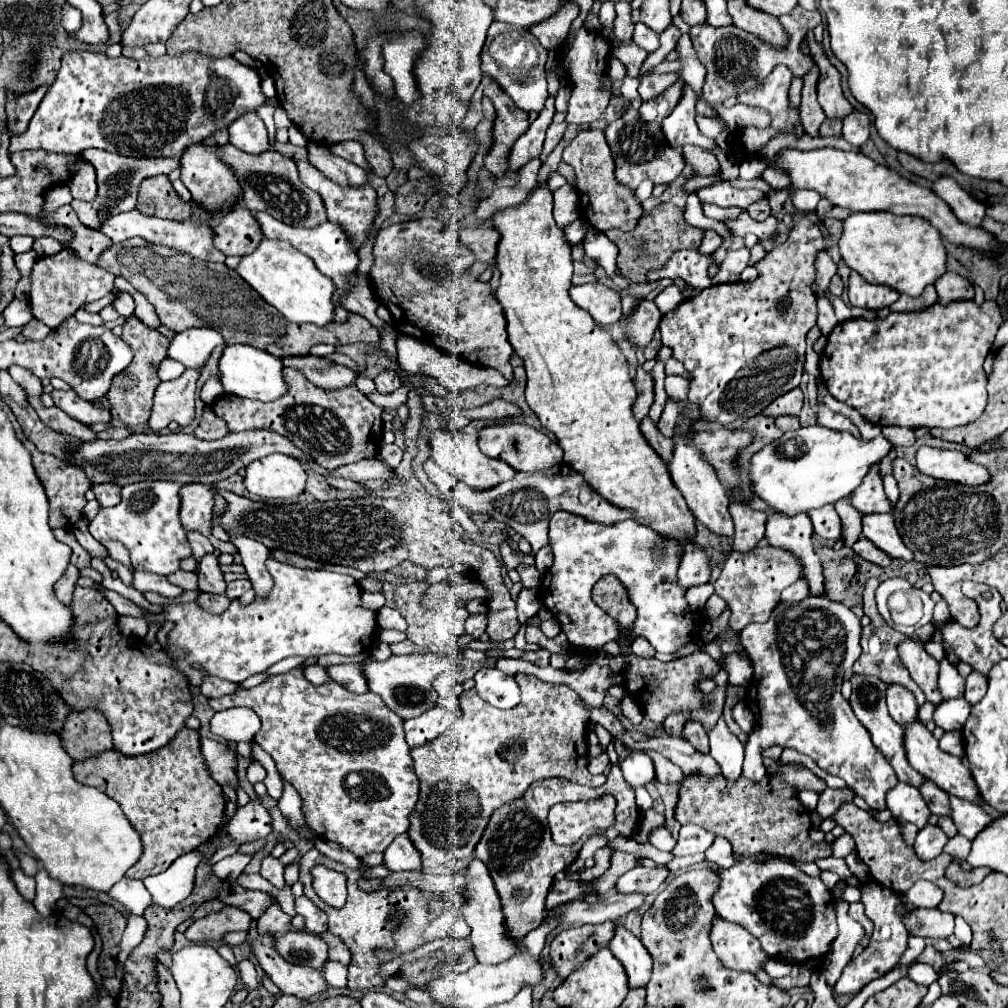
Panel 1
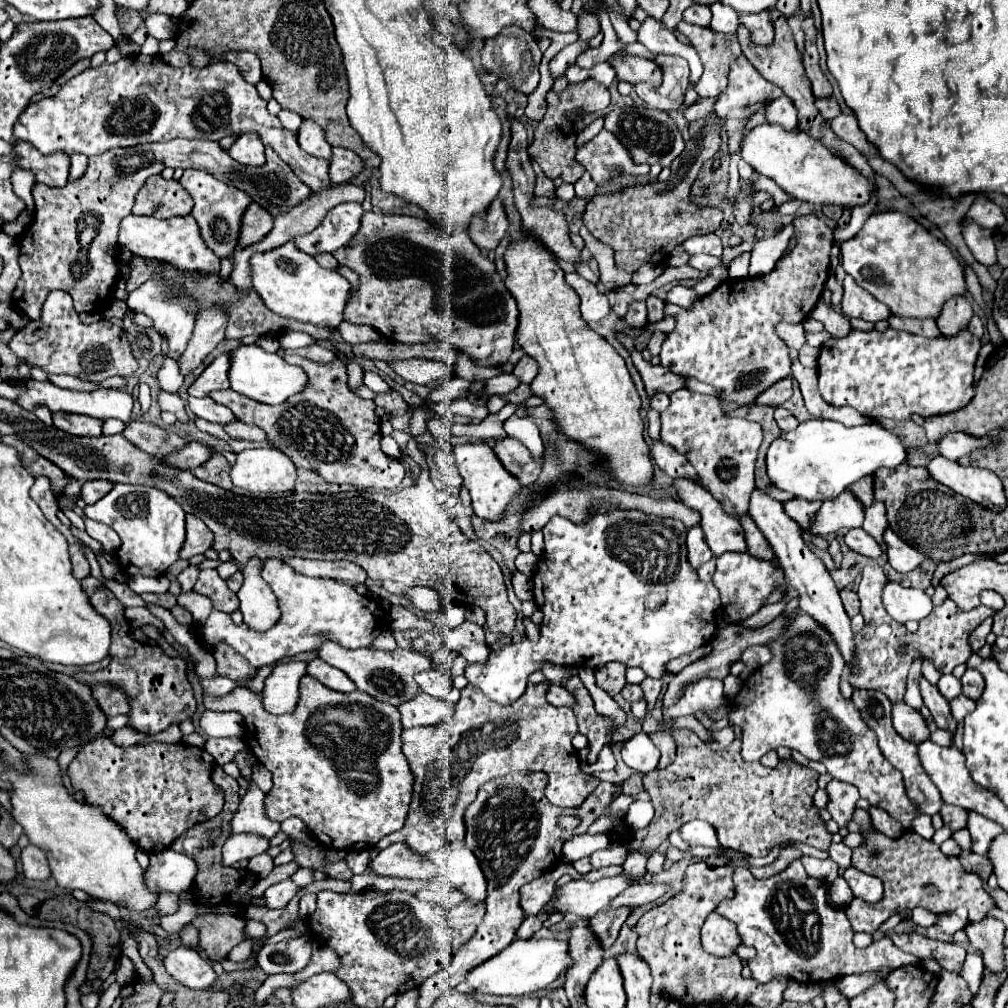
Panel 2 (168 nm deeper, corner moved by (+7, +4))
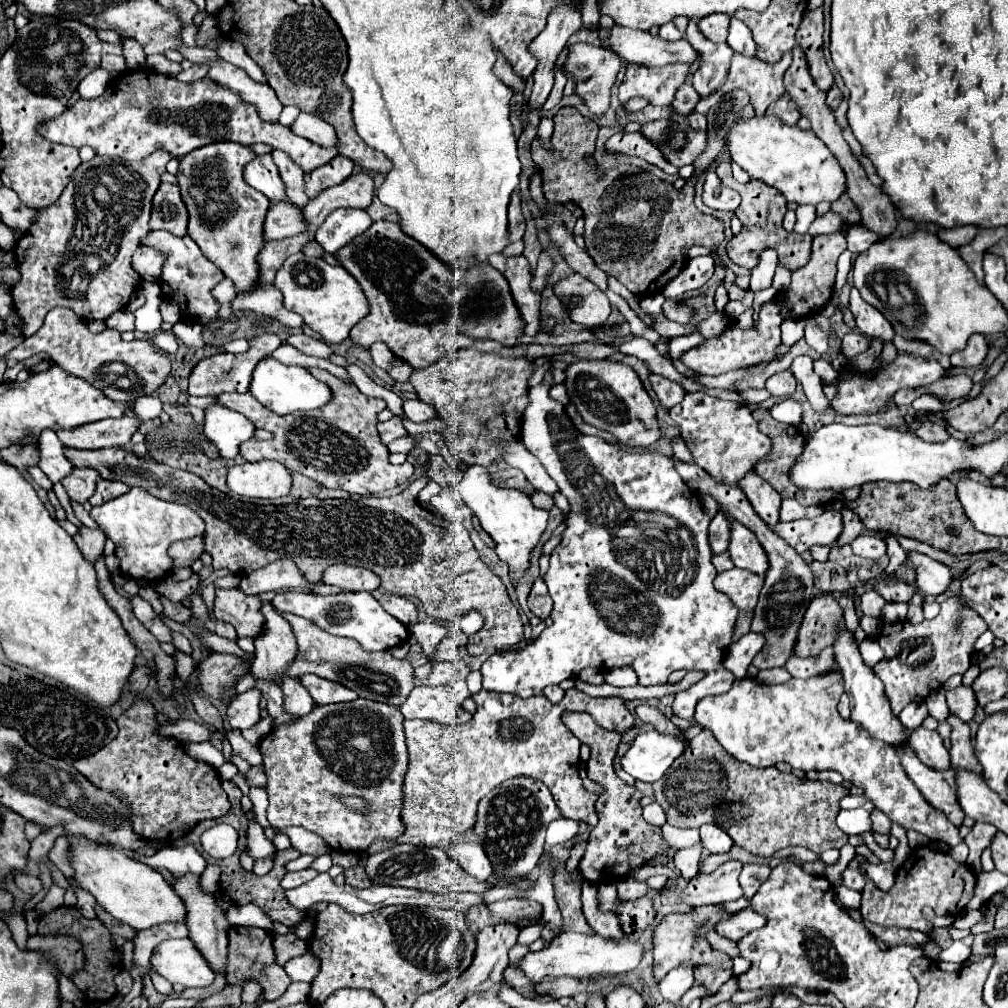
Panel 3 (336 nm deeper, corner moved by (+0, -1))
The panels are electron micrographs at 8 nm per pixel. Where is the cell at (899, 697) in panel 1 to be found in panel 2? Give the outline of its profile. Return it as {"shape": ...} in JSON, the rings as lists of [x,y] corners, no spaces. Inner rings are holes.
{"shape":[[[899,700],[893,704],[893,728],[911,742],[923,742],[923,738],[929,738],[929,730],[925,724],[925,718],[919,714],[919,710],[905,704],[905,700]]]}

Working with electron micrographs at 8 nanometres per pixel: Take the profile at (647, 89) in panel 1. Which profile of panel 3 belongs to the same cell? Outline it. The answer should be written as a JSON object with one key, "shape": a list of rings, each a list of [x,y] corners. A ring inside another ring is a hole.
{"shape":[[[588,43],[570,45],[568,51],[570,53],[568,53],[566,63],[562,65],[562,73],[568,79],[576,81],[574,93],[578,97],[582,97],[582,101],[588,105],[588,109],[594,115],[598,115],[598,117],[606,115],[606,111],[608,111],[608,91],[612,89],[612,85],[616,81],[622,59],[614,51],[608,51],[608,49],[602,49],[602,47],[596,47],[596,45],[588,45]]]}

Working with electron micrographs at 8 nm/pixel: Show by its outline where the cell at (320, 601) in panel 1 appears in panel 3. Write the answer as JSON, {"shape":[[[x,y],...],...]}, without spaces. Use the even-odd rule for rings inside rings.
{"shape":[[[282,591],[275,596],[272,604],[278,611],[302,615],[304,619],[312,621],[314,625],[322,627],[328,633],[358,641],[364,651],[388,651],[408,639],[408,627],[390,613],[386,613],[380,607],[380,603],[366,591],[358,591],[358,593],[342,591],[338,595],[326,595],[326,597],[304,591]]]}

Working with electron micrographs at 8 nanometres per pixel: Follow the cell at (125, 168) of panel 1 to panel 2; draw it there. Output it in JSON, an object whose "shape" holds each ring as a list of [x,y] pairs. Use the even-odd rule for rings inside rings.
{"shape":[[[169,140],[169,142],[159,142],[159,144],[141,144],[135,148],[113,148],[97,156],[89,156],[89,166],[87,172],[81,180],[75,184],[67,184],[63,188],[51,188],[43,186],[37,182],[33,186],[33,200],[35,200],[35,214],[31,226],[17,236],[17,244],[21,248],[19,264],[21,264],[21,280],[13,292],[13,304],[19,308],[23,314],[27,314],[31,320],[41,318],[41,308],[51,290],[65,290],[71,294],[75,310],[77,312],[99,312],[105,308],[109,302],[109,286],[117,280],[119,268],[115,266],[115,258],[105,252],[107,246],[117,244],[117,230],[119,230],[119,218],[127,216],[131,212],[135,194],[143,186],[143,182],[151,174],[161,174],[165,166],[171,168],[199,168],[207,170],[213,174],[217,180],[233,184],[235,188],[251,194],[251,200],[257,202],[261,208],[265,208],[273,218],[279,214],[287,214],[293,206],[309,200],[311,190],[293,174],[293,170],[279,158],[279,154],[267,146],[265,148],[265,164],[263,166],[243,166],[235,162],[227,150],[219,146],[219,142],[211,140]]]}

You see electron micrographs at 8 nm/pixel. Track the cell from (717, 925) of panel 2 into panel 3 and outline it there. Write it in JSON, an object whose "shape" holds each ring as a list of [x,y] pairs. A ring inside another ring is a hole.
{"shape":[[[750,907],[748,909],[742,909],[738,913],[734,913],[730,919],[724,919],[724,921],[718,921],[716,923],[716,931],[732,941],[738,941],[742,935],[754,931],[754,929],[760,929],[766,925],[766,917],[762,917],[760,913],[752,911]]]}

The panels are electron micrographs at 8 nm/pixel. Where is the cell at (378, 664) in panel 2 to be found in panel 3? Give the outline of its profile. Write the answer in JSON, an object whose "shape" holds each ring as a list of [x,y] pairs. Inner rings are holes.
{"shape":[[[280,613],[292,627],[296,639],[298,639],[298,659],[292,663],[288,675],[298,677],[304,673],[314,673],[318,677],[330,679],[334,683],[342,683],[344,687],[356,691],[360,697],[388,703],[394,707],[400,707],[410,691],[414,689],[414,671],[412,665],[406,659],[394,659],[388,651],[378,651],[378,653],[368,653],[364,651],[354,639],[346,637],[336,637],[330,635],[328,631],[322,631],[318,625],[310,623],[308,619],[296,617],[292,613]]]}

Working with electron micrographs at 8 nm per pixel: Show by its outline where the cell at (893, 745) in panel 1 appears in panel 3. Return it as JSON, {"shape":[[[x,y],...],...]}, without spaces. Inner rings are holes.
{"shape":[[[906,747],[906,751],[896,751],[900,755],[900,761],[912,779],[912,783],[918,787],[918,791],[924,795],[924,799],[938,811],[946,813],[946,817],[960,827],[964,821],[964,811],[958,803],[958,787],[956,787],[956,773],[954,769],[948,771],[934,771],[926,767],[912,749]]]}

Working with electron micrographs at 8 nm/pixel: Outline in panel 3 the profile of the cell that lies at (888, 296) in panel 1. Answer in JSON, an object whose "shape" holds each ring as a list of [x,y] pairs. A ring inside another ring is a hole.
{"shape":[[[852,287],[850,291],[850,311],[856,319],[858,331],[862,335],[866,335],[868,339],[882,339],[882,341],[890,341],[894,337],[894,329],[890,327],[890,323],[886,321],[886,317],[882,313],[878,313],[874,307],[870,307],[860,295],[858,289]]]}

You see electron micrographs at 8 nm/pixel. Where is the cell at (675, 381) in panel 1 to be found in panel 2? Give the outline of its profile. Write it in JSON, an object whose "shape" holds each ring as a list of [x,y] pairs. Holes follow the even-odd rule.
{"shape":[[[679,388],[669,398],[671,404],[661,414],[661,440],[683,454],[697,470],[701,486],[723,506],[729,516],[741,520],[741,516],[749,512],[749,500],[755,490],[753,470],[757,448],[763,440],[761,426],[757,422],[725,416],[719,408],[721,402],[715,396]]]}

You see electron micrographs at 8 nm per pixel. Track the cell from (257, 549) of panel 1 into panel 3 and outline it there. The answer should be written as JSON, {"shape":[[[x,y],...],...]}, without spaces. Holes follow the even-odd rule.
{"shape":[[[262,603],[262,615],[266,619],[266,631],[254,639],[256,655],[252,661],[252,675],[254,679],[282,685],[288,667],[298,655],[296,637],[286,619],[282,619],[272,607],[272,603]]]}

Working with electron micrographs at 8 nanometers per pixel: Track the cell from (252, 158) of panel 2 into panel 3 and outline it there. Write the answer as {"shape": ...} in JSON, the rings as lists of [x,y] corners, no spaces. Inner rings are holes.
{"shape":[[[260,155],[254,161],[250,161],[244,169],[244,179],[260,193],[264,193],[272,203],[286,201],[286,187],[270,155]]]}

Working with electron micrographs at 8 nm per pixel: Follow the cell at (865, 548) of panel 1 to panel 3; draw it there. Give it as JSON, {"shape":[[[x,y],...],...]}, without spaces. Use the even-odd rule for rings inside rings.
{"shape":[[[862,533],[850,545],[852,545],[852,549],[854,549],[854,553],[858,557],[878,559],[878,557],[882,557],[886,553],[886,543],[876,533]]]}

